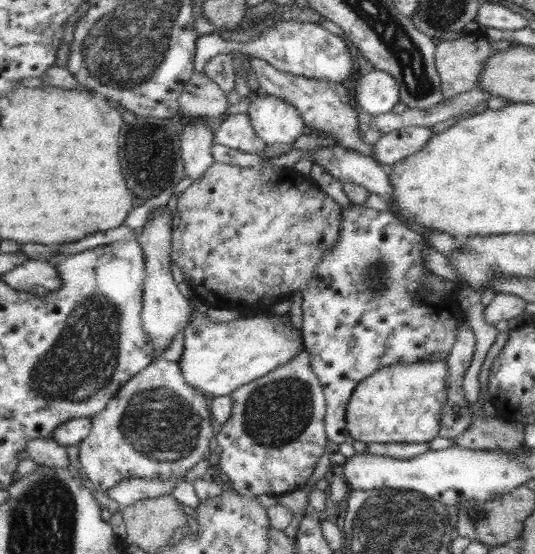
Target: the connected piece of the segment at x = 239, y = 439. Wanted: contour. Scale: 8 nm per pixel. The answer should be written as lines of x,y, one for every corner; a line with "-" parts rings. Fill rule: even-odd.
304,349
301,355
296,357
294,361
278,366
268,375
251,381
249,384
243,385
241,388
233,391
231,396
234,400
233,412
226,423
217,426
215,444
220,446
222,449
221,454
219,455
221,473
225,474
230,479
232,482
232,488
236,489
240,494
254,497
264,494
277,496
302,489
303,485
306,485
306,481
314,475
314,469
316,469
316,465
318,465
318,461
320,461
322,453
326,451
326,448
331,448
329,436
326,431
327,399
325,396
325,389
321,384
321,378
319,378
318,374
314,371
313,363
310,361
310,353

